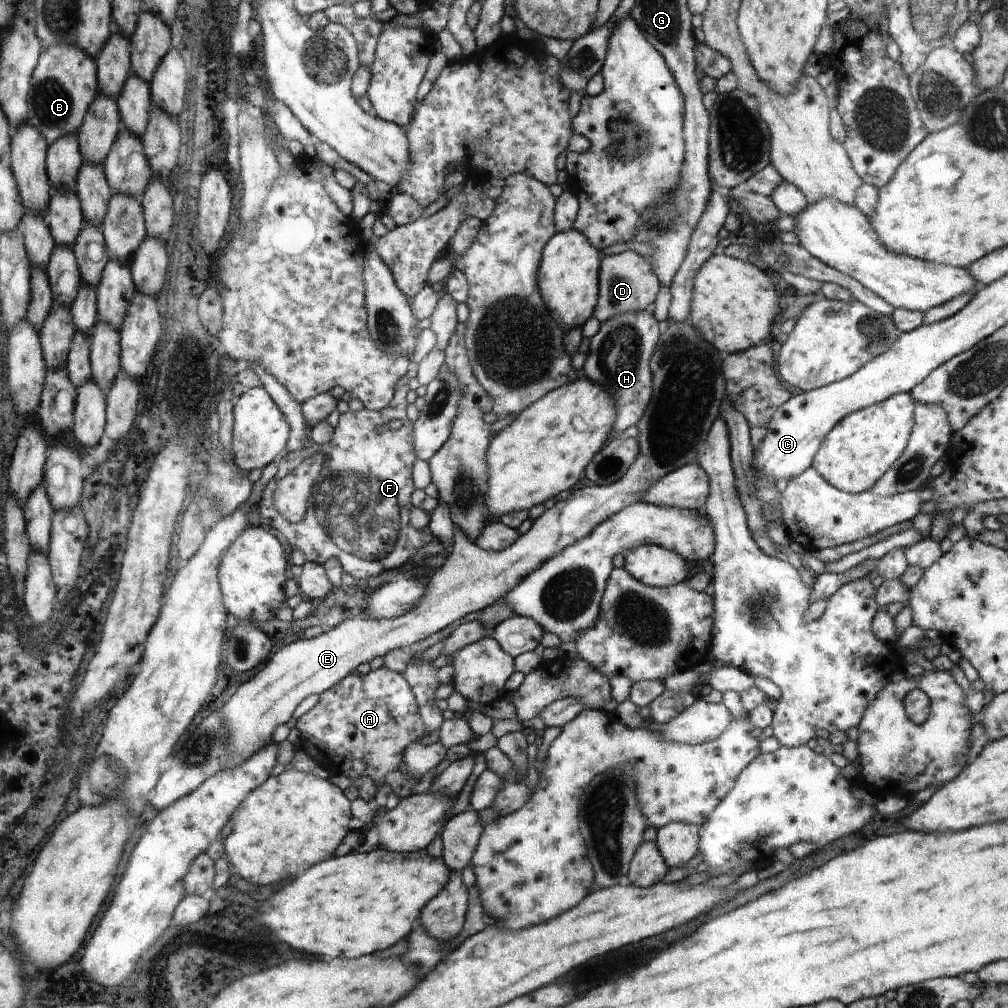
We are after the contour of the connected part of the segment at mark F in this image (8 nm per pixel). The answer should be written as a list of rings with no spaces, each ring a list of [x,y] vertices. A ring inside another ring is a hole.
[[[407,378],[397,385],[396,394],[392,402],[381,411],[362,409],[360,412],[348,411],[339,416],[338,424],[330,443],[319,445],[308,438],[299,451],[287,451],[286,456],[278,460],[276,476],[290,474],[305,458],[313,454],[323,455],[321,479],[314,488],[311,505],[308,507],[304,518],[297,523],[291,523],[284,518],[272,505],[273,482],[269,481],[263,490],[258,503],[259,521],[261,526],[276,528],[284,534],[292,549],[300,549],[305,554],[306,560],[324,564],[329,558],[337,558],[343,571],[357,579],[375,577],[386,570],[401,570],[401,567],[412,558],[422,546],[431,542],[433,534],[430,527],[418,530],[409,522],[409,512],[412,510],[410,496],[415,490],[411,470],[417,459],[413,447],[413,423],[406,417],[406,393],[413,384]],[[392,420],[401,420],[402,426],[389,429]]]

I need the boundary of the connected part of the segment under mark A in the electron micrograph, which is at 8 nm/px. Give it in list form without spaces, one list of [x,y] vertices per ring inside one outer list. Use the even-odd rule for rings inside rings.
[[[382,665],[366,675],[358,676],[355,671],[345,676],[336,686],[320,693],[318,703],[296,721],[296,727],[300,738],[290,761],[293,769],[321,779],[335,772],[350,780],[368,777],[375,784],[389,784],[400,799],[416,794],[413,790],[420,780],[409,773],[404,754],[409,744],[427,735],[427,728],[416,694],[402,673]]]

